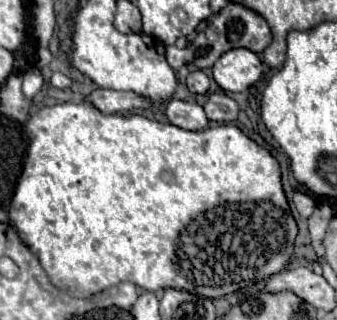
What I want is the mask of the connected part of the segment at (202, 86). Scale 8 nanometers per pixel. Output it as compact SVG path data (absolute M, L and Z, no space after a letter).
M194 70L188 74L186 78L186 88L192 92L192 94L206 94L210 86L210 78L202 72L202 70Z

